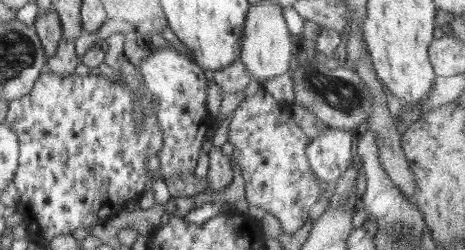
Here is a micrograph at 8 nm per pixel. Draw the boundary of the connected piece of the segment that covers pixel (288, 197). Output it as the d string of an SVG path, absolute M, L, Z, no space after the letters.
M259 90L251 97L245 98L234 111L229 122L228 140L233 144L231 160L239 166L241 176L245 179L246 200L253 205L261 206L279 220L282 231L293 234L299 230L309 217L309 210L315 204L321 189L317 176L310 167L305 152L307 143L312 140L293 121L291 105L279 104L271 93Z

